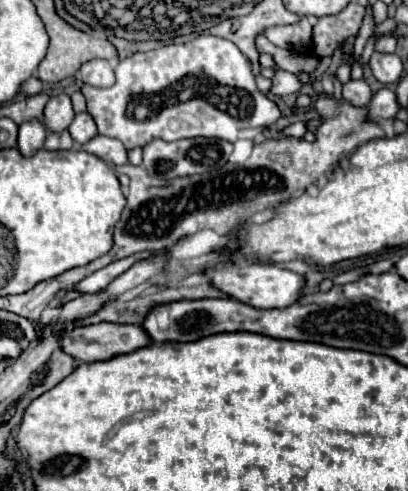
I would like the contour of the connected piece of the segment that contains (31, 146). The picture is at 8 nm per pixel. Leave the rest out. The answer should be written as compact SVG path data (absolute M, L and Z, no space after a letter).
M24 122L18 128L18 144L16 148L20 150L22 156L34 156L34 152L38 152L44 144L46 138L46 128L42 128L42 122Z

